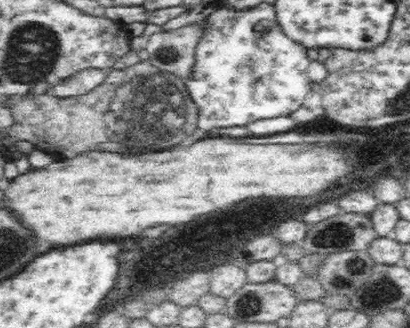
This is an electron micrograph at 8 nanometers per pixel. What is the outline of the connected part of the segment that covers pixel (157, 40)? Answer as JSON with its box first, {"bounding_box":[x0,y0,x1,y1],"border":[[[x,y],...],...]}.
{"bounding_box":[149,23,203,78],"border":[[[193,23],[177,30],[162,31],[149,37],[149,62],[160,71],[187,78],[194,64],[195,48],[203,35],[202,26]]]}

